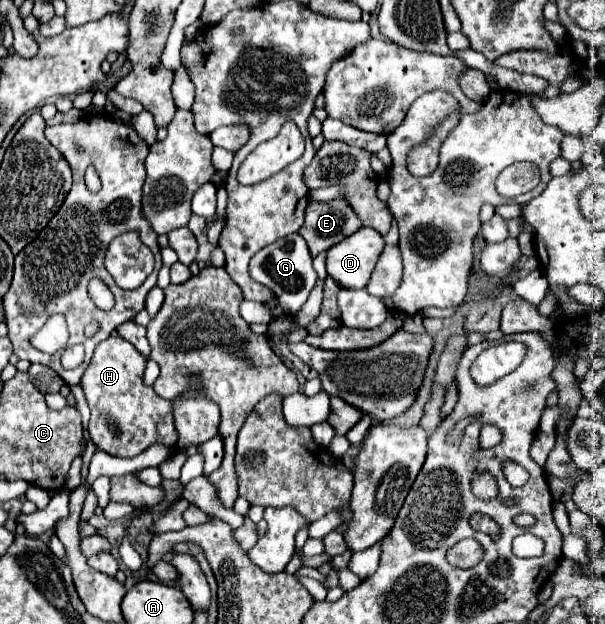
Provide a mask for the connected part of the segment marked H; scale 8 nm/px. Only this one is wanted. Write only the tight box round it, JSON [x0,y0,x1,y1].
[81,335,177,457]

